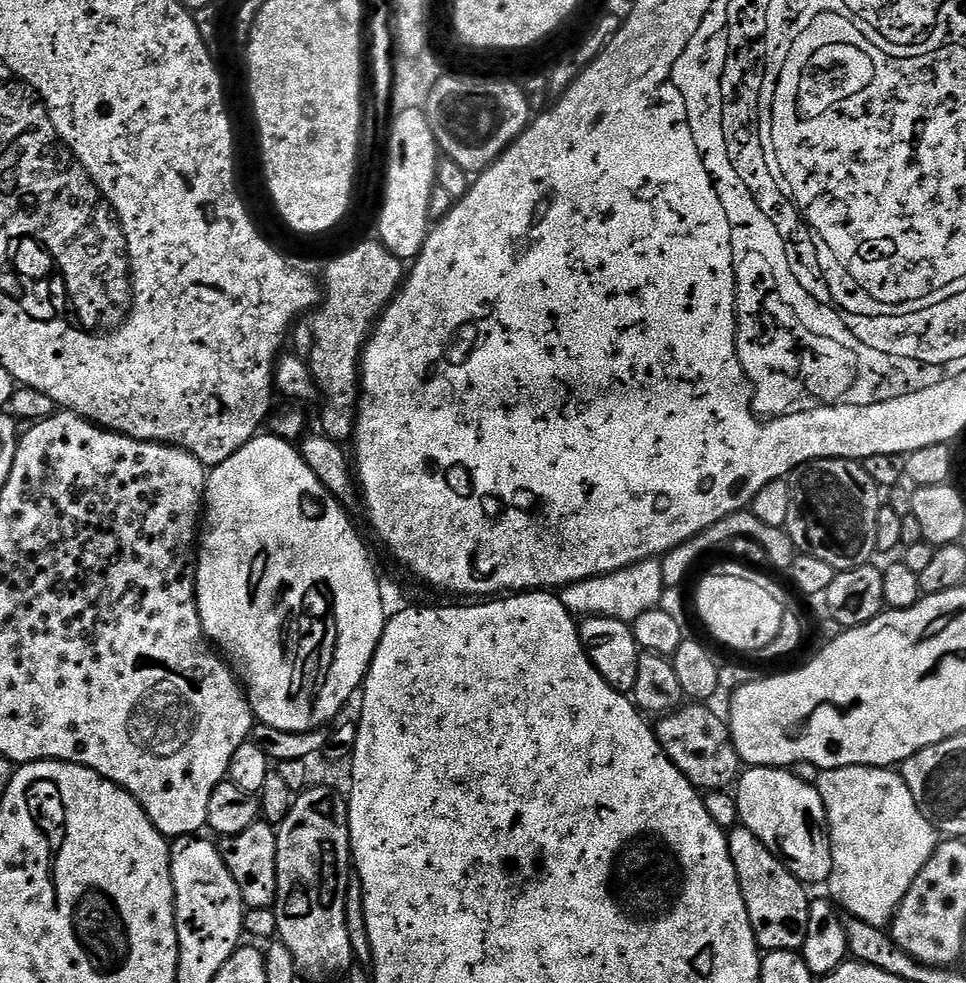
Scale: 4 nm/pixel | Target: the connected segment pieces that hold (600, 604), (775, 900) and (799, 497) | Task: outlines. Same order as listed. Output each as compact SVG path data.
M659 559L643 560L637 564L626 566L617 572L605 576L595 576L577 584L567 584L558 592L562 606L571 612L573 617L587 618L589 616L605 616L631 624L651 608L661 607L660 599L666 595L662 566Z
M737 826L727 833L730 858L738 874L738 886L750 914L756 943L764 952L803 949L810 903L809 889L756 837L749 828Z
M811 460L795 468L787 477L790 486L790 518L786 531L801 553L830 562L837 572L854 570L873 563L878 552L878 510L882 506L882 492L866 474L863 463L855 460Z

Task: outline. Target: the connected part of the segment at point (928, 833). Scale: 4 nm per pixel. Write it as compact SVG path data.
M826 768L815 785L828 812L828 836L832 840L832 873L826 882L827 895L847 915L887 929L902 898L914 886L914 878L930 862L938 843L937 830L918 810L918 802L914 802L914 794L910 794L903 775L892 768Z

